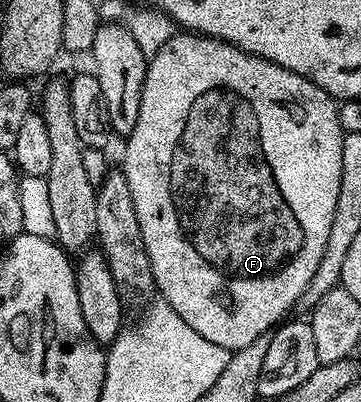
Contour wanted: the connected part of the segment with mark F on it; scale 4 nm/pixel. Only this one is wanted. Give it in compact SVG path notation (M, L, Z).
M176 33L164 49L149 56L140 97L140 117L136 117L136 129L125 138L126 152L122 155L120 170L128 181L128 189L132 189L132 205L136 205L136 221L140 221L140 237L144 237L144 249L148 249L157 294L172 305L200 337L233 353L244 349L244 345L252 345L256 337L273 332L289 316L286 314L299 306L302 294L320 265L320 257L324 257L328 233L332 230L332 213L336 213L336 197L340 197L343 134L334 96L295 71L284 69L264 57L250 55L222 39Z

